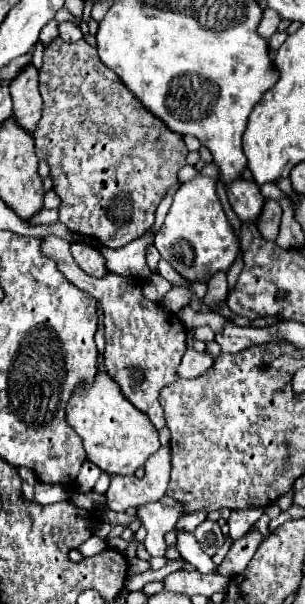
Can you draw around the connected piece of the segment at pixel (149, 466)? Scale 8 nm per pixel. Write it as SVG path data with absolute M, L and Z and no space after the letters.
M160 447L160 451L146 461L144 479L112 475L110 487L106 491L108 509L122 513L130 507L158 501L160 497L164 497L168 481L170 481L170 447Z

